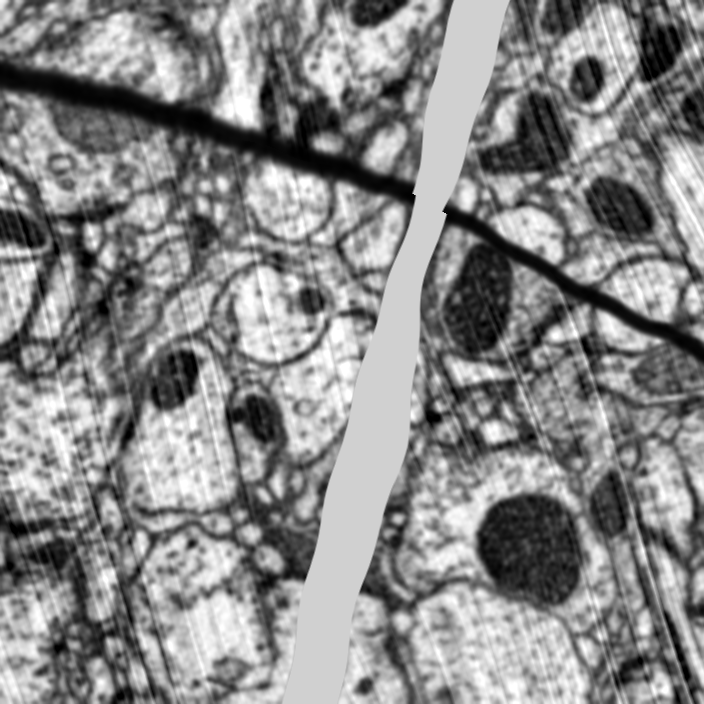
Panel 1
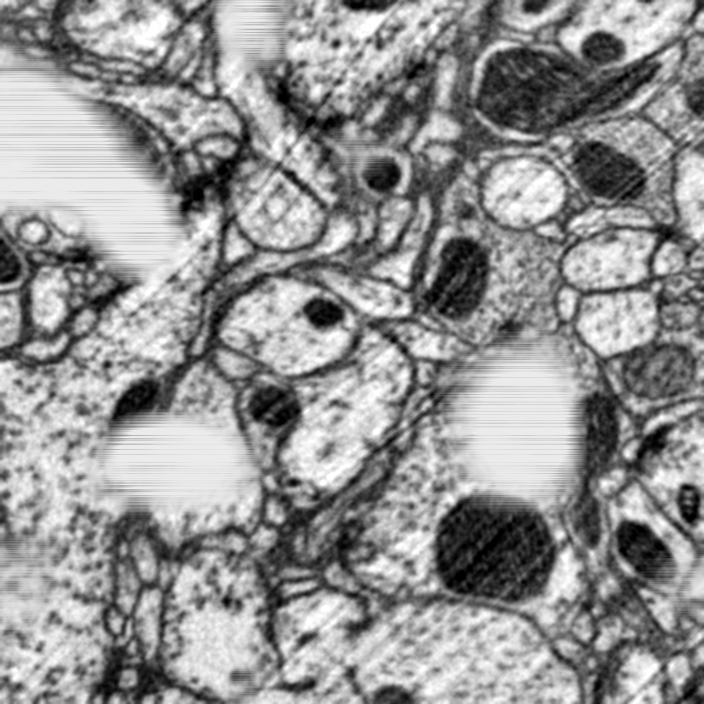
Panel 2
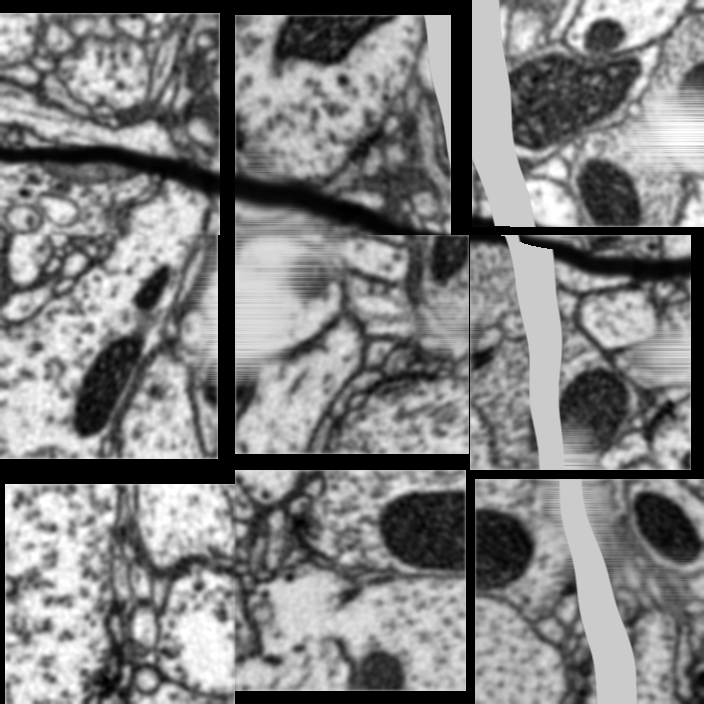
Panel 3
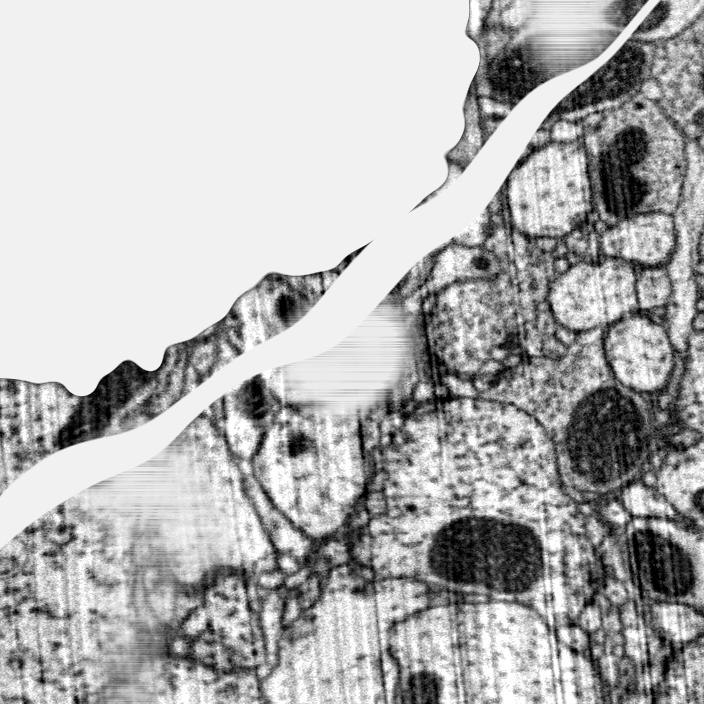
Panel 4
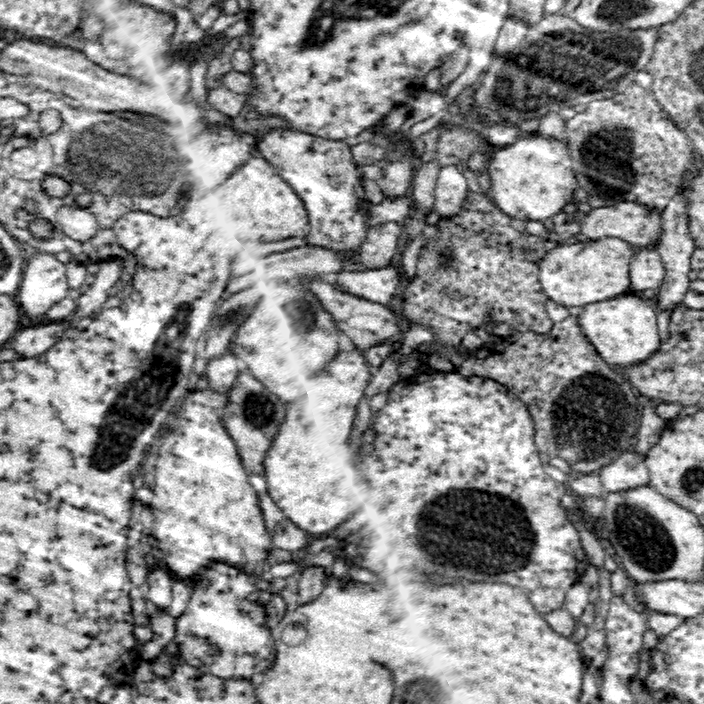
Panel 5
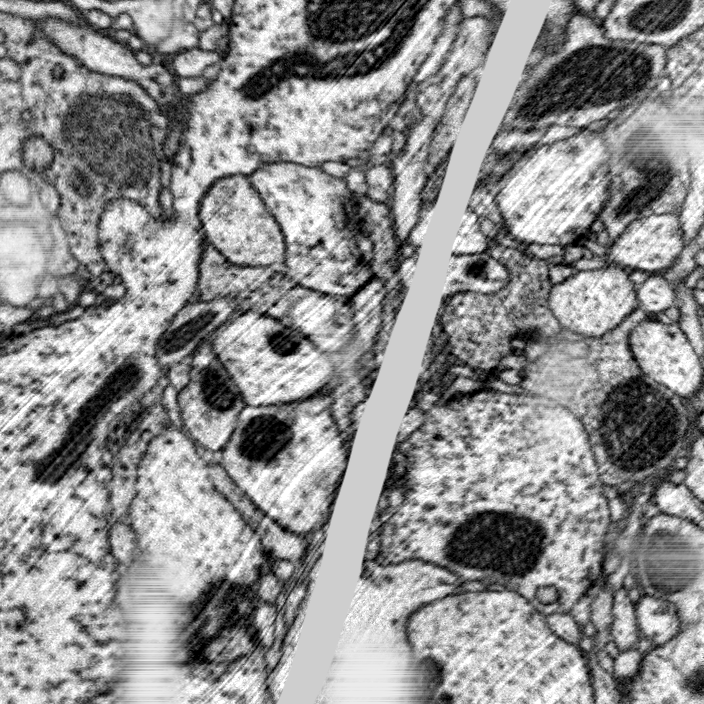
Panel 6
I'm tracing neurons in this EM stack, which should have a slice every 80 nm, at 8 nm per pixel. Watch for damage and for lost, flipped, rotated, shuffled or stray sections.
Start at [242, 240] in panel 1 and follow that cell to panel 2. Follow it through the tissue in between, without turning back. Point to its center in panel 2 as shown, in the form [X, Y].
[379, 300]

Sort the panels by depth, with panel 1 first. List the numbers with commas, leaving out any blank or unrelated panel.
1, 2, 3, 5, 4, 6

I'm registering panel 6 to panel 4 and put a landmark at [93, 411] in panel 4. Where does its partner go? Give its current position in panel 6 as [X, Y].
[82, 432]

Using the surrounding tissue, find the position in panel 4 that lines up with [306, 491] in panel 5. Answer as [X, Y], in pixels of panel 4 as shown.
[306, 489]

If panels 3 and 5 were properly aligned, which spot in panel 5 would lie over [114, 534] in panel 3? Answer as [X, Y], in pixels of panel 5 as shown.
[127, 532]

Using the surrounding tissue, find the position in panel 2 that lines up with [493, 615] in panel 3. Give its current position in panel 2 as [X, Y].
[509, 627]

